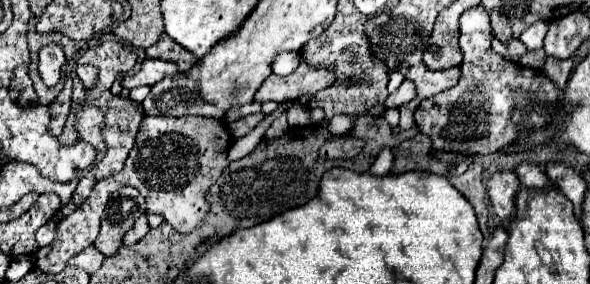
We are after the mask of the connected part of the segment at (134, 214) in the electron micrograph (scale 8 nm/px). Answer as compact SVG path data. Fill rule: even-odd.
M126 186L116 190L116 194L112 194L108 200L104 218L100 220L100 236L94 246L104 256L116 254L116 250L122 246L122 236L142 214L146 214L146 200L136 188Z

